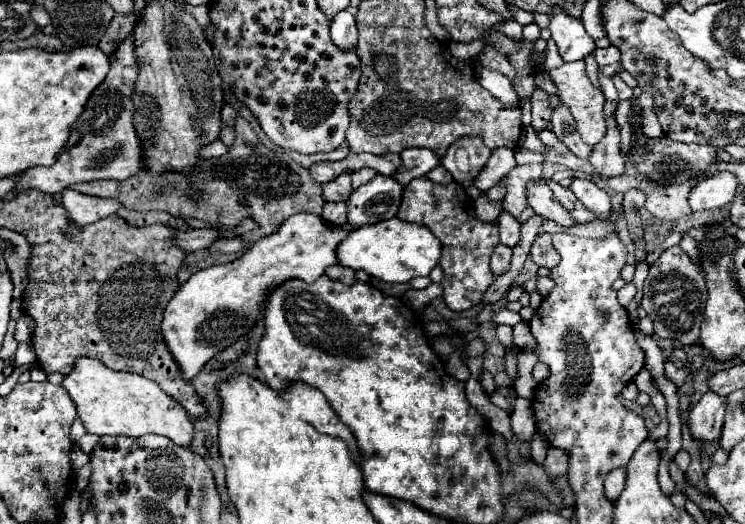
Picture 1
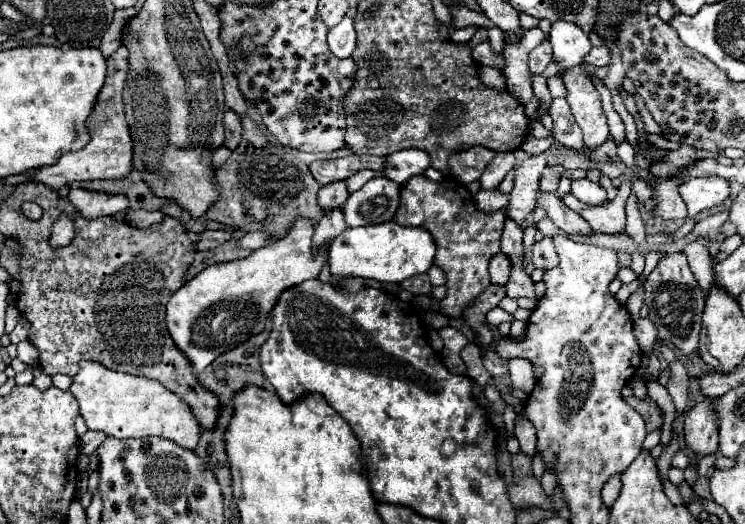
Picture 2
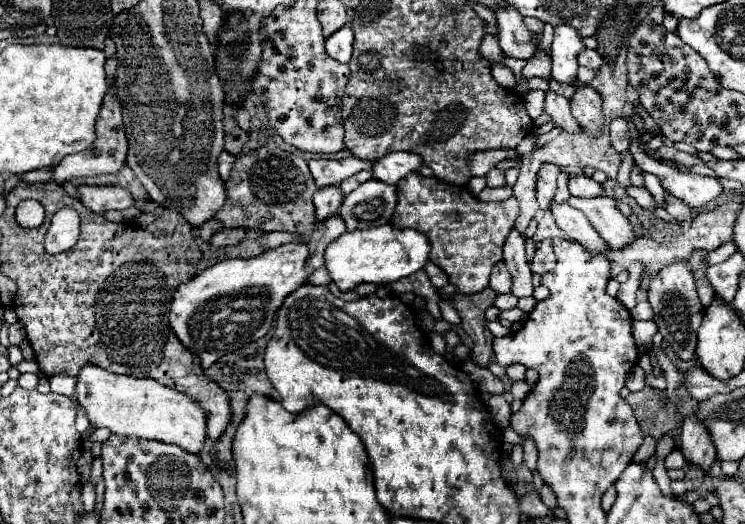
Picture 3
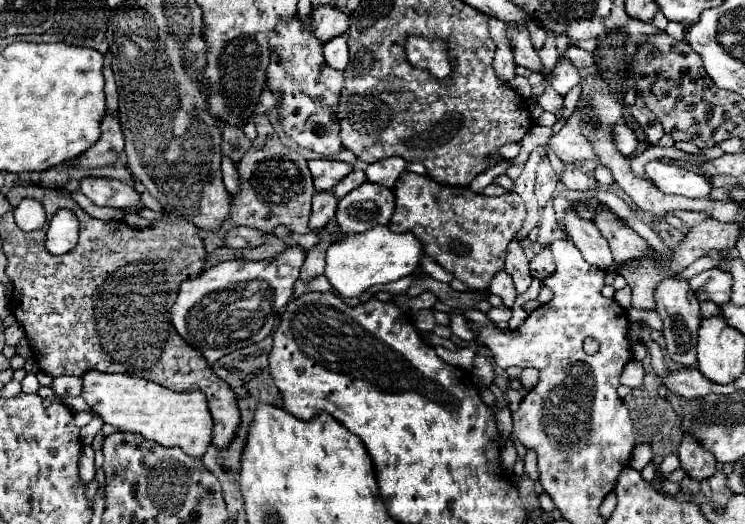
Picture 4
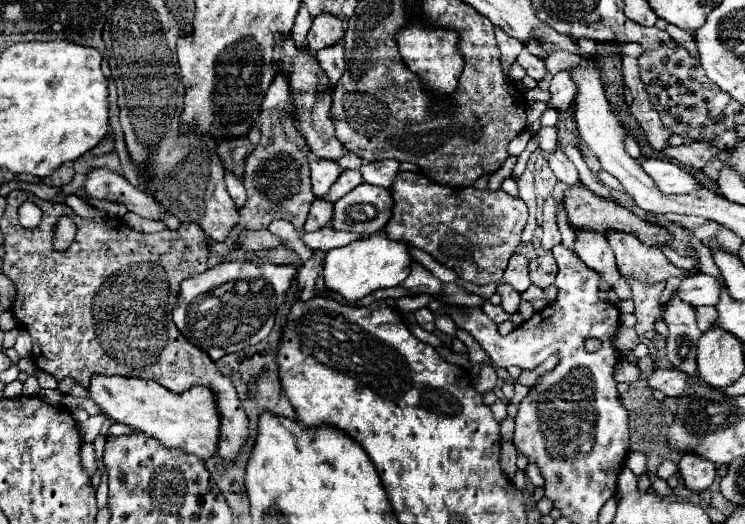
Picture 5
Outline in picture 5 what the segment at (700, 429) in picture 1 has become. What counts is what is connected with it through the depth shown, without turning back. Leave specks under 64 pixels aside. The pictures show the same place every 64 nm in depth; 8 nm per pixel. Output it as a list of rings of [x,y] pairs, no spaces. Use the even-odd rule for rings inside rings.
[[[684,454],[680,460],[680,474],[684,486],[694,492],[704,492],[712,486],[716,476],[716,466],[696,454]]]

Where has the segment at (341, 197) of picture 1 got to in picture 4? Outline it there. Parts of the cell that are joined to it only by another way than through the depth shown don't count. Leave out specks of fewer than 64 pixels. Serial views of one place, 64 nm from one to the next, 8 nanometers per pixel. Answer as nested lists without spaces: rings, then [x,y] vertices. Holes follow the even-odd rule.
[[[316,192],[314,200],[312,200],[312,214],[310,214],[308,228],[322,230],[328,222],[332,222],[332,218],[336,214],[336,204],[338,204],[338,200],[332,192]]]

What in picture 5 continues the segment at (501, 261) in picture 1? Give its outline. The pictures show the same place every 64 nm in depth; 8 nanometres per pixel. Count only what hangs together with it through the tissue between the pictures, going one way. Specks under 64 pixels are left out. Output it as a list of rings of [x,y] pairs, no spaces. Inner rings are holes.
[[[500,284],[498,286],[498,294],[502,296],[502,308],[508,312],[508,314],[514,314],[516,310],[518,310],[518,306],[520,306],[520,294],[512,288],[512,286],[508,286],[508,284]]]

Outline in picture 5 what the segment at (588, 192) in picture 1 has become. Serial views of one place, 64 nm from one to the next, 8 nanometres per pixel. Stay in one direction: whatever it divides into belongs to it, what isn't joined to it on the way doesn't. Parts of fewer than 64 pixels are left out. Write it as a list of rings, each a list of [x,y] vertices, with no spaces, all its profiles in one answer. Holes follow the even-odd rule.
[[[556,148],[552,154],[548,154],[546,160],[548,160],[548,166],[552,168],[552,172],[556,174],[556,178],[558,178],[560,182],[564,182],[564,184],[568,184],[568,186],[580,182],[574,164],[568,160],[568,156],[566,156],[560,148]]]

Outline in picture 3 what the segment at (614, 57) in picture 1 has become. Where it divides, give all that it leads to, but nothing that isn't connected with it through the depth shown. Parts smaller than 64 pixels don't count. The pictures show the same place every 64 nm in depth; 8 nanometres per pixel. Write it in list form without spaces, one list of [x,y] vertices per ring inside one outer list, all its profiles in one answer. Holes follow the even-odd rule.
[[[584,50],[584,52],[580,52],[580,56],[578,56],[578,64],[580,66],[586,66],[586,68],[592,68],[592,70],[596,70],[596,68],[600,68],[602,66],[602,56],[596,52],[596,50]]]

